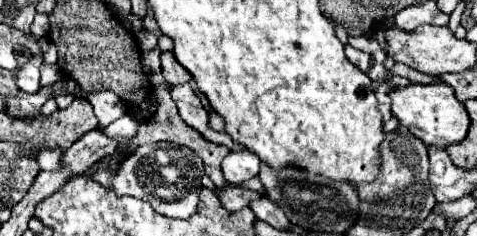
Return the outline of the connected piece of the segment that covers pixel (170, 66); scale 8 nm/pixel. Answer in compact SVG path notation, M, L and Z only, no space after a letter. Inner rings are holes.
M161 53L161 65L163 65L163 77L169 85L179 85L179 83L187 83L193 77L189 75L189 71L185 71L173 53Z

